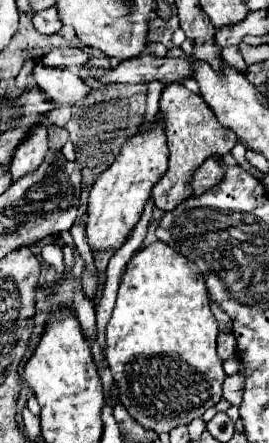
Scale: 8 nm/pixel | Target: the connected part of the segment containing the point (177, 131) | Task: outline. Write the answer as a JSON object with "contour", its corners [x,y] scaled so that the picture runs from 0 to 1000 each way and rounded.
{"contour":[[[636,185],[636,194],[613,194],[599,208],[591,226],[591,253],[584,253],[584,275],[613,284],[613,307],[621,307],[621,330],[628,330],[628,379],[621,388],[591,402],[591,411],[569,420],[569,451],[576,465],[599,474],[636,474],[665,456],[710,442],[703,406],[717,384],[777,352],[792,348],[844,348],[874,330],[881,312],[866,293],[844,293],[814,280],[799,266],[792,248],[755,230],[755,221],[710,203],[695,203],[665,185]]]}

